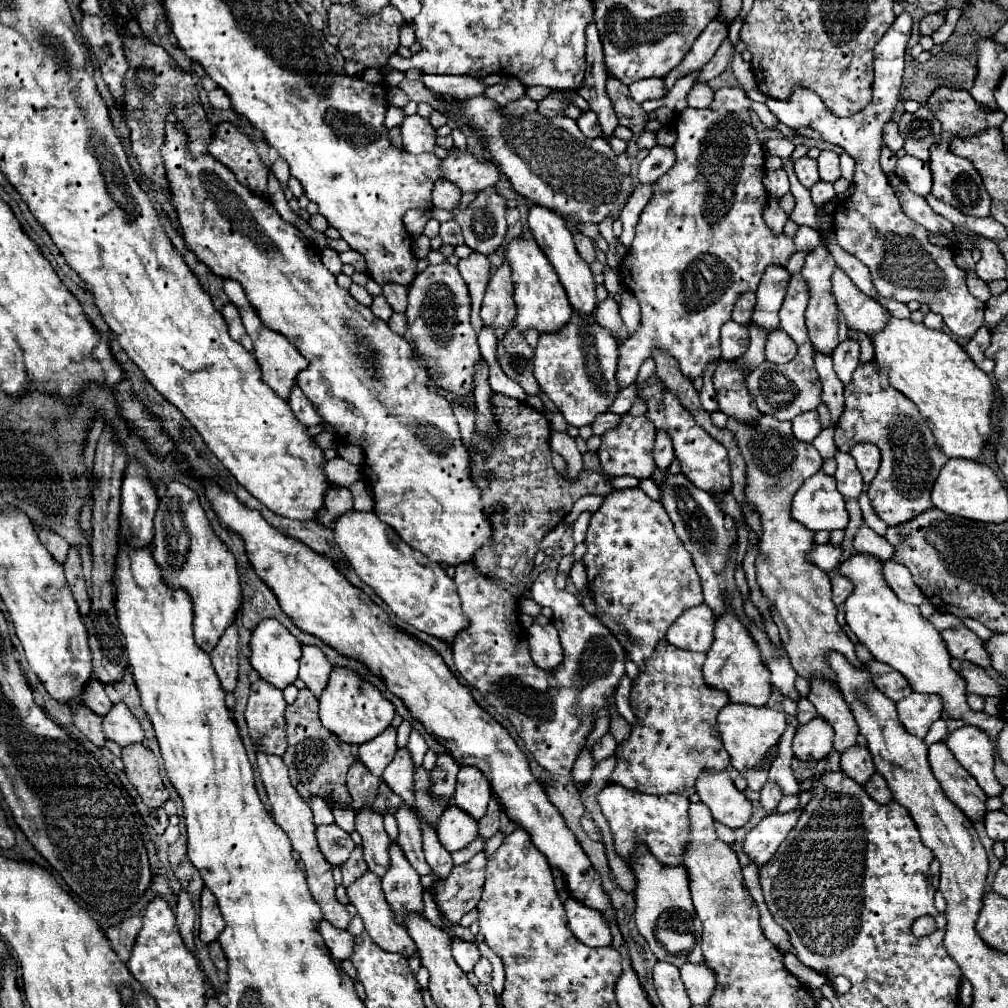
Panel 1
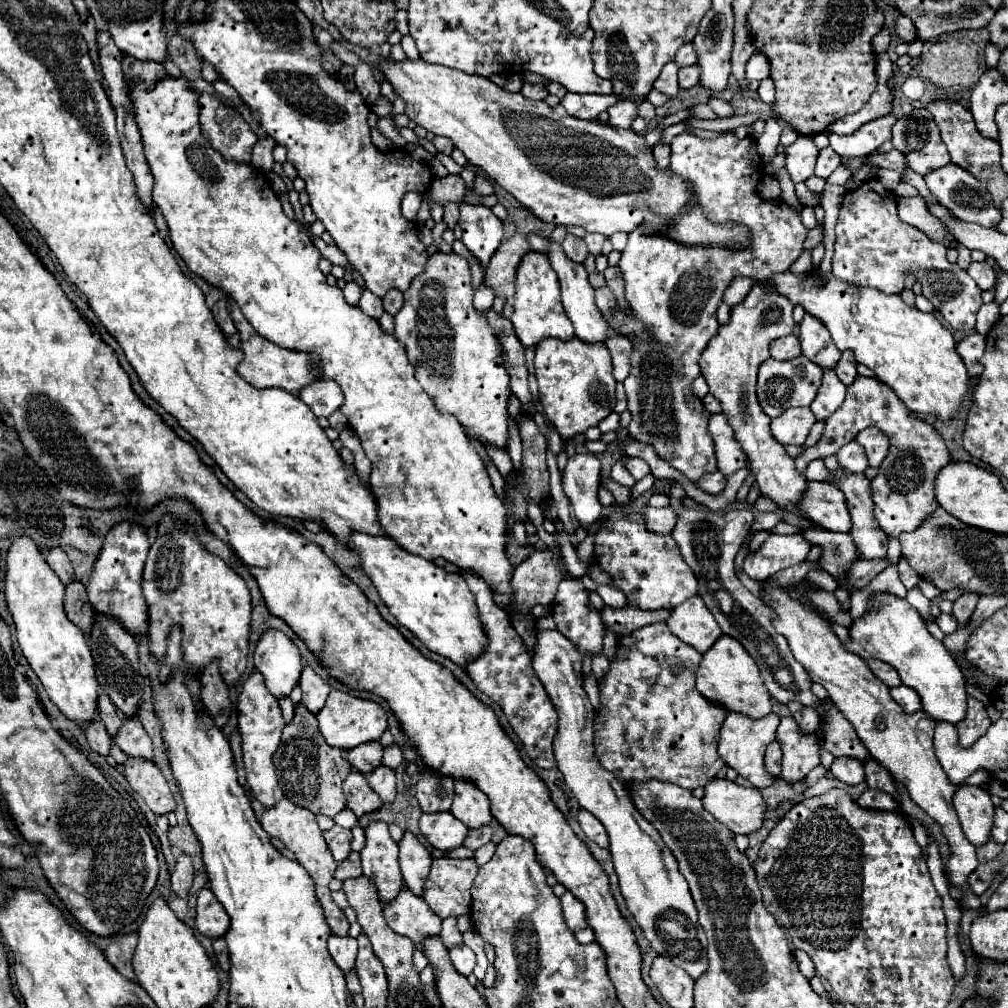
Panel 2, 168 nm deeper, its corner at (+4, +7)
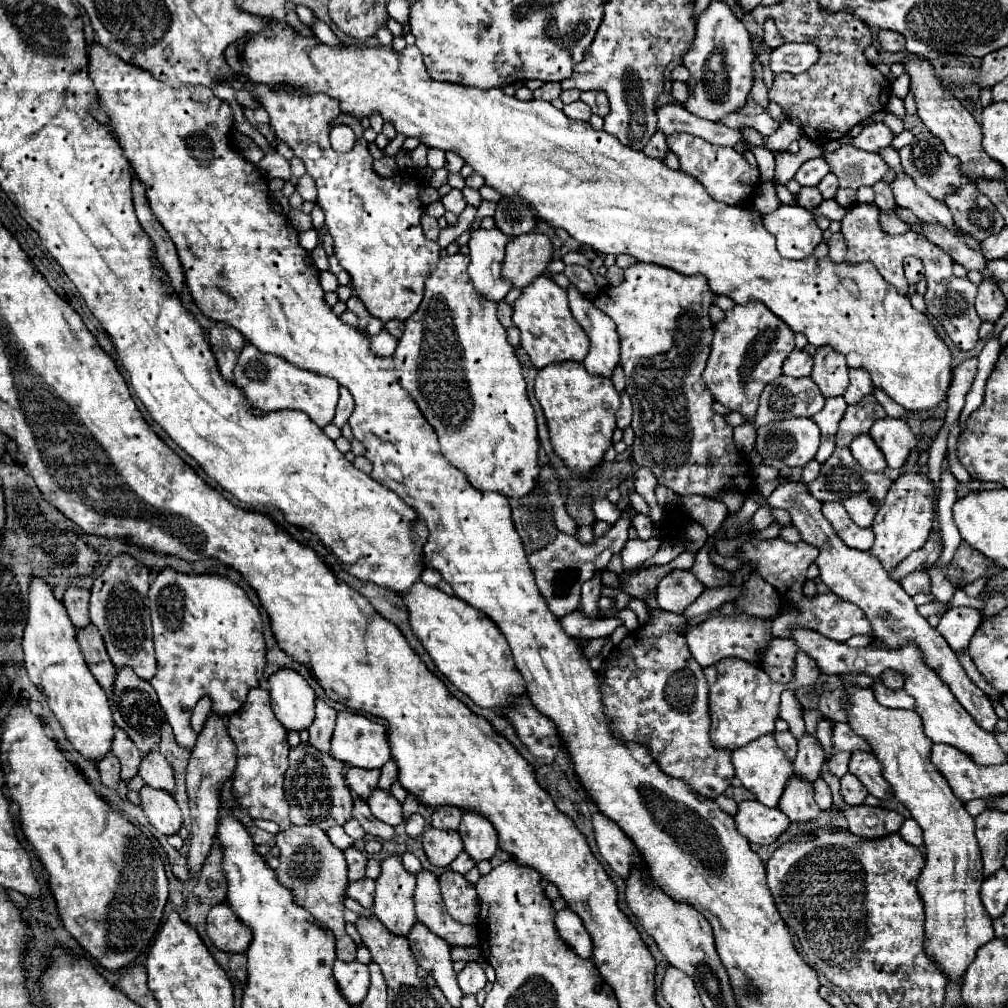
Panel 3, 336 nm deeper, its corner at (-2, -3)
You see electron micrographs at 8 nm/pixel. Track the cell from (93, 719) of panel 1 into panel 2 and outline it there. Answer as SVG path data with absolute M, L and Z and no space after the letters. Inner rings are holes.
M100 719L92 721L88 727L86 727L86 739L88 739L88 745L92 751L96 751L98 755L102 757L108 757L110 753L110 747L112 747L112 739L108 735L108 731L104 729L104 725L100 723Z

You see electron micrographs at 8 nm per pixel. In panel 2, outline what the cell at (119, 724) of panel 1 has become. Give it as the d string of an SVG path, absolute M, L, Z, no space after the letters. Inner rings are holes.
M124 719L114 743L128 755L128 757L138 757L146 761L154 761L152 753L152 741L148 733L144 731L142 723L138 719Z

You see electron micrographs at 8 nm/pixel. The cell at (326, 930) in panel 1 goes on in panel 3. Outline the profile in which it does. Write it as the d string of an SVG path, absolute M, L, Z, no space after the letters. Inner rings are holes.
M336 959L334 961L334 977L350 1005L362 1003L362 999L366 997L366 989L370 985L368 965L360 963L360 961L346 963L346 961Z

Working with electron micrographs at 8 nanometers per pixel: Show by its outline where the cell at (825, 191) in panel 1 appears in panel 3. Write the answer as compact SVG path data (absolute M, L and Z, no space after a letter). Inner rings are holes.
M802 187L800 193L796 195L796 205L804 207L804 209L810 209L810 207L816 207L820 205L824 199L818 191L818 187Z

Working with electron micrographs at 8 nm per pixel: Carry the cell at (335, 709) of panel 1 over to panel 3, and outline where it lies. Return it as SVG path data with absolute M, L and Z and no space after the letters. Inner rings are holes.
M340 711L336 717L336 727L332 735L332 747L330 753L334 759L348 763L352 767L364 767L364 769L380 769L392 755L390 755L390 741L384 725L370 721L368 717L354 713L354 711Z

